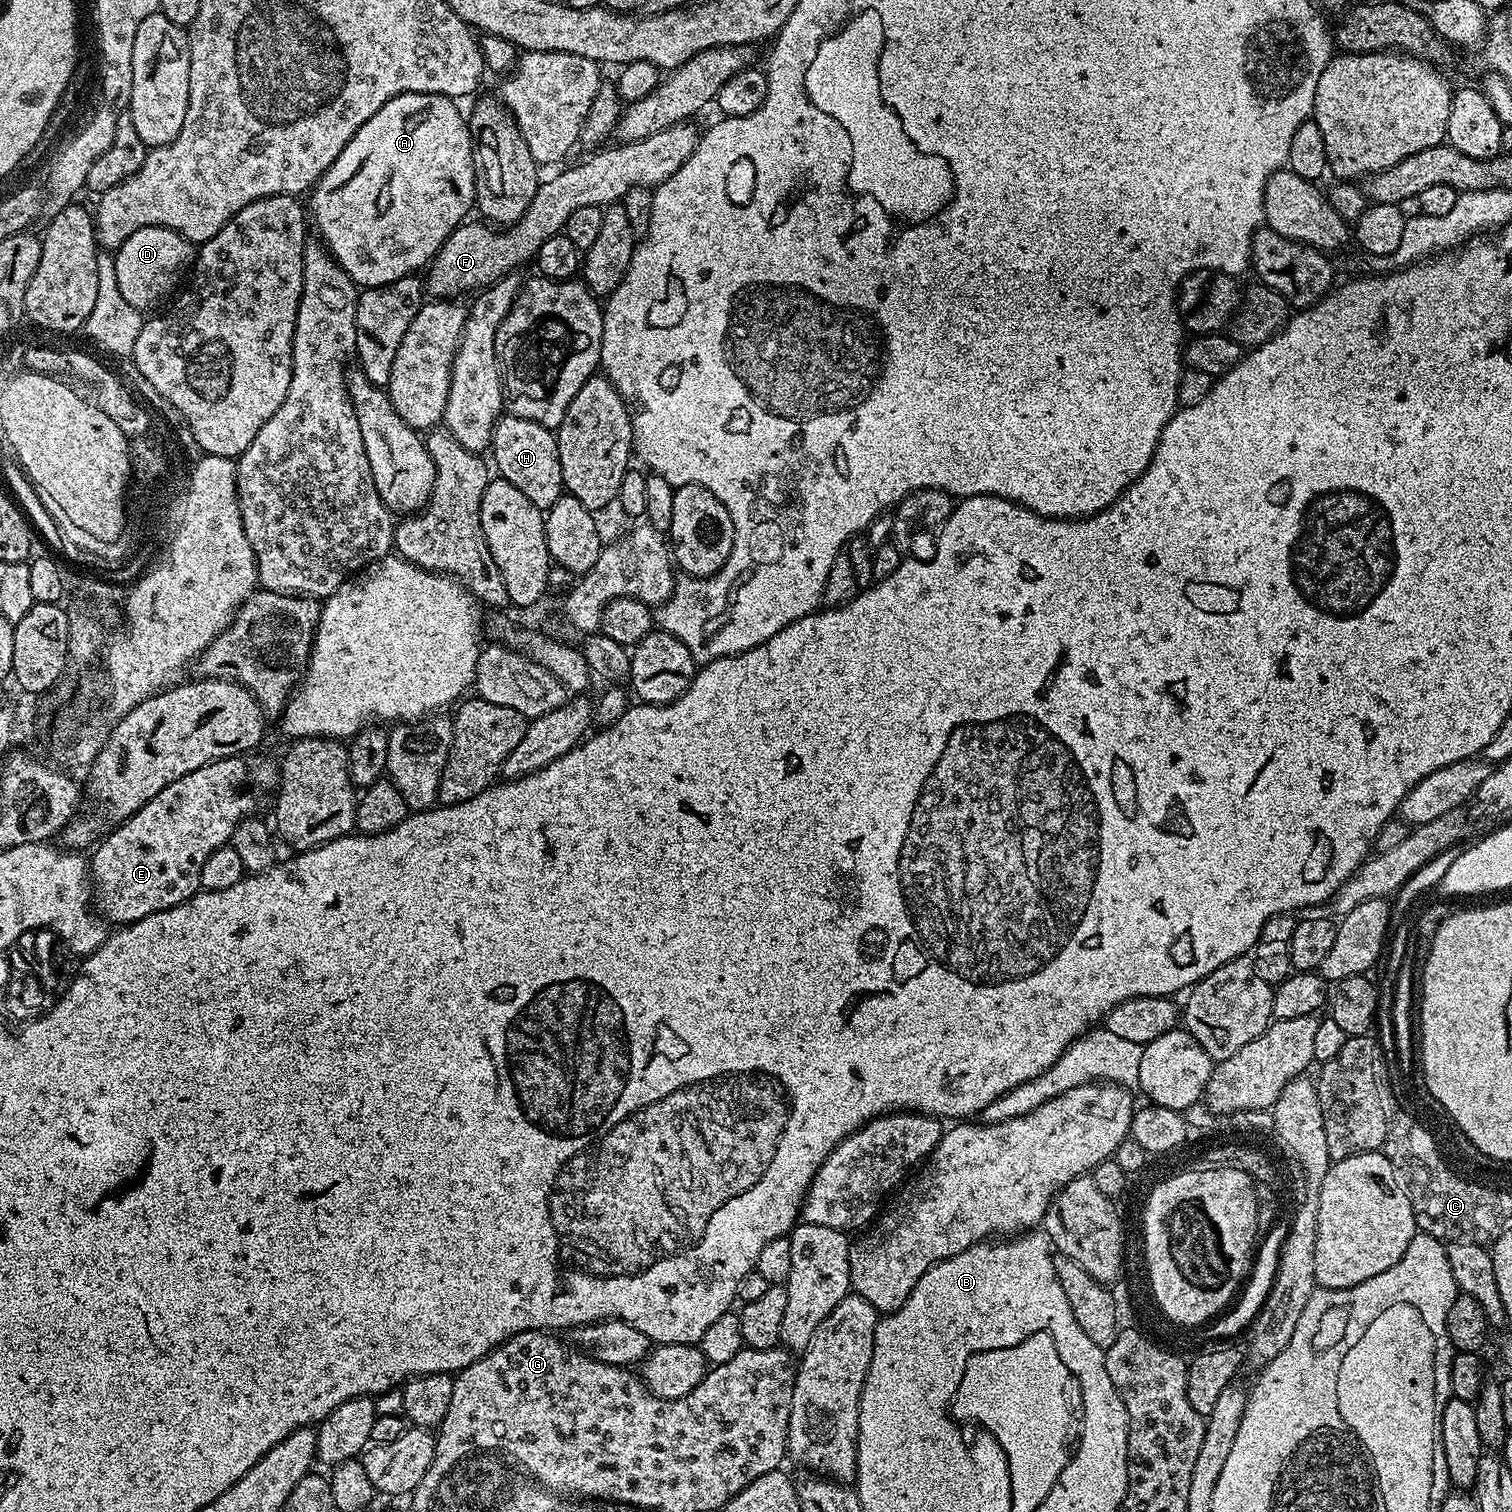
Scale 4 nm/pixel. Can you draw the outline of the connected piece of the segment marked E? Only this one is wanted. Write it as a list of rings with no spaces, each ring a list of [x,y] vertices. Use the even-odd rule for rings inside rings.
[[[256,754],[227,756],[198,770],[190,770],[190,774],[178,778],[178,782],[170,782],[166,790],[150,798],[129,820],[117,823],[116,829],[95,845],[90,856],[90,876],[94,881],[95,899],[96,896],[100,899],[103,919],[109,925],[132,924],[155,912],[170,910],[201,891],[200,875],[206,858],[229,843],[241,819],[257,811],[256,800],[264,800],[268,795],[269,799],[277,791],[277,765],[252,755]]]

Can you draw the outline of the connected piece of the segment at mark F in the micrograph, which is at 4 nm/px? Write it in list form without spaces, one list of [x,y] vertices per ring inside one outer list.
[[[692,122],[675,124],[666,130],[658,130],[658,134],[650,134],[650,138],[629,144],[617,143],[616,148],[604,146],[593,151],[577,168],[568,168],[541,182],[534,200],[526,206],[526,214],[522,214],[516,224],[501,228],[484,222],[458,225],[430,261],[428,280],[426,276],[427,295],[432,298],[456,298],[461,295],[459,292],[467,288],[486,288],[508,272],[519,269],[523,260],[531,261],[546,238],[561,235],[566,218],[570,218],[574,210],[579,210],[581,206],[603,209],[607,205],[621,203],[634,187],[652,190],[666,182],[666,178],[670,178],[670,174],[674,174],[674,170],[678,170],[690,154],[694,154],[701,138],[694,125]]]

